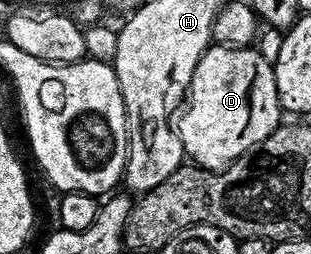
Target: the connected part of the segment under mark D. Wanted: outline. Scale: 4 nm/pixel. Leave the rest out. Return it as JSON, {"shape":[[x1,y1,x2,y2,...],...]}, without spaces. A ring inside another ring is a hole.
{"shape":[[210,46,199,58,199,66,195,66,195,74,187,89,187,103,180,116,179,135,185,147,186,157,199,168,207,168,210,172,221,171,231,161,238,160,247,150,263,142,263,138,270,136,282,123,283,109,275,86,272,63,262,58,260,51,253,46,248,48]]}

